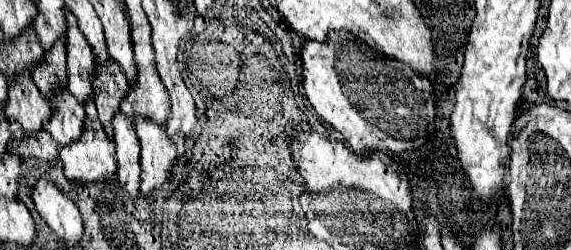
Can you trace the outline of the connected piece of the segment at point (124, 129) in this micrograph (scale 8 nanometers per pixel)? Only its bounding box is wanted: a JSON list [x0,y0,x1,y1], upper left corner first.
[113,113,141,197]

